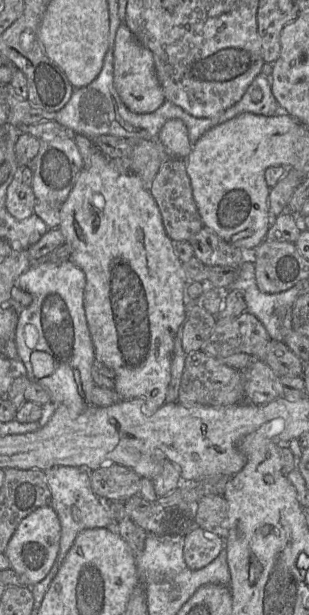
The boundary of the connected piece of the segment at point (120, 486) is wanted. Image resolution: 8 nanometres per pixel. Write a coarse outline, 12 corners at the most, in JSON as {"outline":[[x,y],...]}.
{"outline":[[109,463],[90,472],[100,499],[139,495],[141,477]]}

